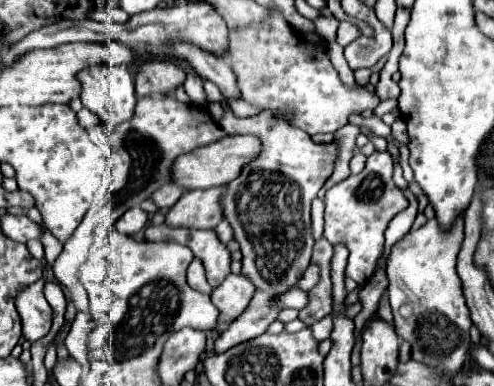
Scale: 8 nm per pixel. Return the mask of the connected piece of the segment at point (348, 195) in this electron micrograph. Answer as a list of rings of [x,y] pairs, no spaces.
[[[374,151],[362,173],[350,175],[326,191],[324,211],[324,237],[332,243],[344,243],[350,251],[346,275],[356,283],[372,277],[376,259],[384,249],[384,231],[390,219],[408,207],[408,199],[392,181],[392,157],[388,151]]]

